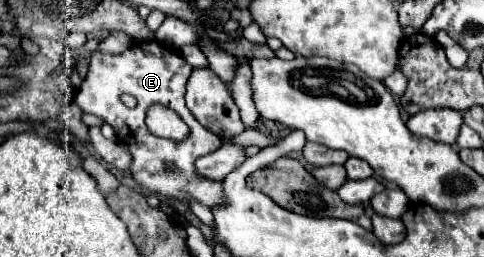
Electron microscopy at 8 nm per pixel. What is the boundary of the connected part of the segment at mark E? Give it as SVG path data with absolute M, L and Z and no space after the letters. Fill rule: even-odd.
M145 41L145 43L133 43L125 53L119 55L105 55L99 51L91 53L91 63L85 81L81 83L81 89L77 93L77 105L81 107L83 113L97 115L103 119L103 123L111 125L119 137L121 143L129 147L131 153L131 165L129 173L131 177L145 187L147 191L163 197L177 199L185 205L191 201L199 201L201 205L215 209L217 205L225 203L225 193L223 193L223 181L213 181L213 179L203 179L197 171L193 161L199 155L209 155L221 147L221 139L205 129L185 107L185 83L191 75L191 65L183 59L183 55L177 49L165 47L157 41ZM131 93L137 99L137 105L133 109L127 109L121 103L121 95ZM161 103L169 109L173 109L191 129L189 139L185 141L173 141L173 139L163 139L155 137L149 133L145 125L145 111L149 105ZM171 163L175 165L175 171L167 171L165 165Z

